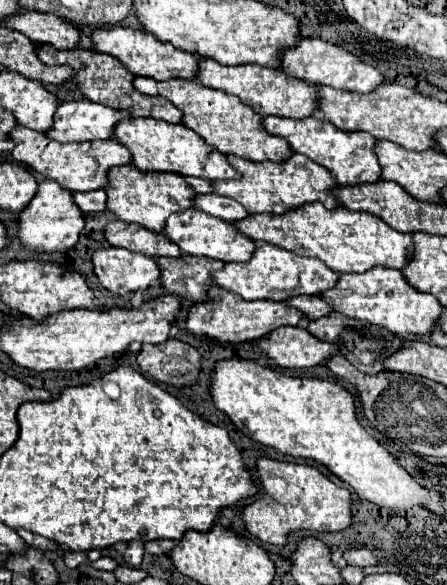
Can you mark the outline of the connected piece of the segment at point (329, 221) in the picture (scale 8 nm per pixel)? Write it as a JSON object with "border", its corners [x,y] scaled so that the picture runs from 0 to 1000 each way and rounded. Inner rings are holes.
{"border":[[[718,347],[673,350],[673,357],[651,357],[633,368],[575,364],[548,371],[548,378],[526,378],[521,385],[530,385],[530,391],[553,405],[566,405],[575,419],[611,415],[642,429],[718,443],[736,460],[754,460],[758,467],[812,467],[839,453],[897,460],[897,453],[906,453],[924,436],[919,405],[875,391],[857,374],[767,354],[727,357]]]}

